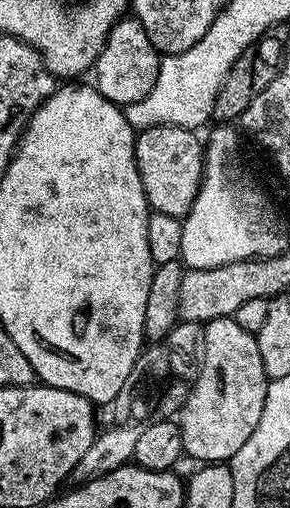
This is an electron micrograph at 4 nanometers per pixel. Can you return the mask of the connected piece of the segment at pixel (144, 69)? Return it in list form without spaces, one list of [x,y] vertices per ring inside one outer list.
[[[123,17],[108,33],[104,45],[100,49],[98,59],[92,68],[93,86],[108,101],[119,105],[129,105],[136,101],[144,101],[148,93],[152,93],[152,85],[156,85],[156,77],[160,73],[160,56],[158,50],[148,41],[148,33],[144,33],[144,25],[133,17]]]

